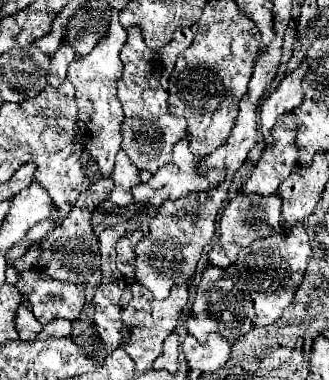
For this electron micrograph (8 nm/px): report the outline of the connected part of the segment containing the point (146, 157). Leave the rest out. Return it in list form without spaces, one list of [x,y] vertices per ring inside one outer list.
[[[131,26],[127,34],[127,42],[121,50],[123,76],[117,80],[117,92],[125,112],[125,122],[121,126],[121,148],[139,170],[149,170],[151,174],[155,174],[171,160],[173,146],[185,136],[185,120],[167,114],[167,90],[159,84],[159,58],[155,50],[149,50],[149,46],[145,46],[141,28]]]

